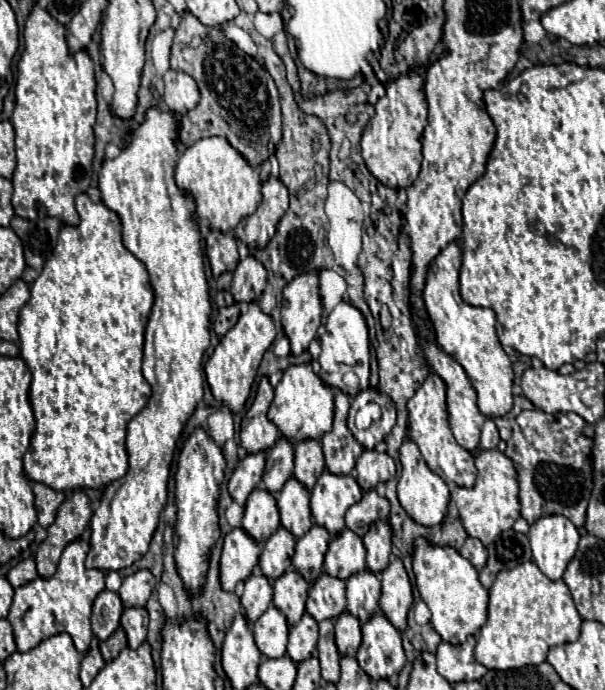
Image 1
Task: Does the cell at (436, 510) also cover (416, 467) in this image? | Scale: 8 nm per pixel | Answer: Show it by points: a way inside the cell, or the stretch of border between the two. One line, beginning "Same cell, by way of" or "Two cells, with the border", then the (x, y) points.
Same cell, by way of (427, 490)

